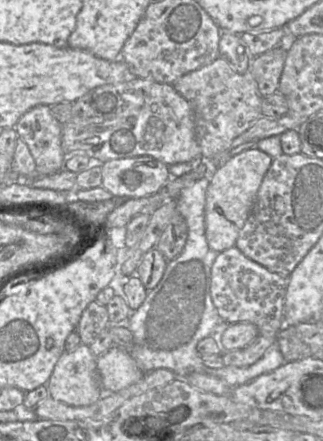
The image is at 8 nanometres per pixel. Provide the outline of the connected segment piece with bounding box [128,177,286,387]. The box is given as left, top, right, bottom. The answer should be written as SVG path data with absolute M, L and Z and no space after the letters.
M203 177L178 195L177 212L184 217L188 228L186 244L181 254L168 262L158 285L148 292L142 305L129 316L128 329L133 335L129 353L143 373L160 368L172 371L176 378L185 378L192 372L206 373L222 379L230 387L236 387L279 368L286 361L277 342L265 351L261 359L248 367L208 368L197 352L198 342L220 332L224 323L210 292L211 269L219 254L210 249L205 236L206 190L210 178Z

